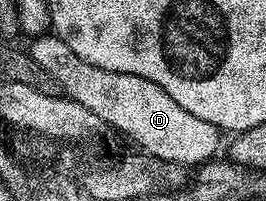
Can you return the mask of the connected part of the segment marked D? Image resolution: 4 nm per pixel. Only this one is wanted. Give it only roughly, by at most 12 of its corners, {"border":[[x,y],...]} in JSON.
{"border":[[53,35],[28,52],[63,94],[152,157],[213,158],[220,131],[140,75]]}

